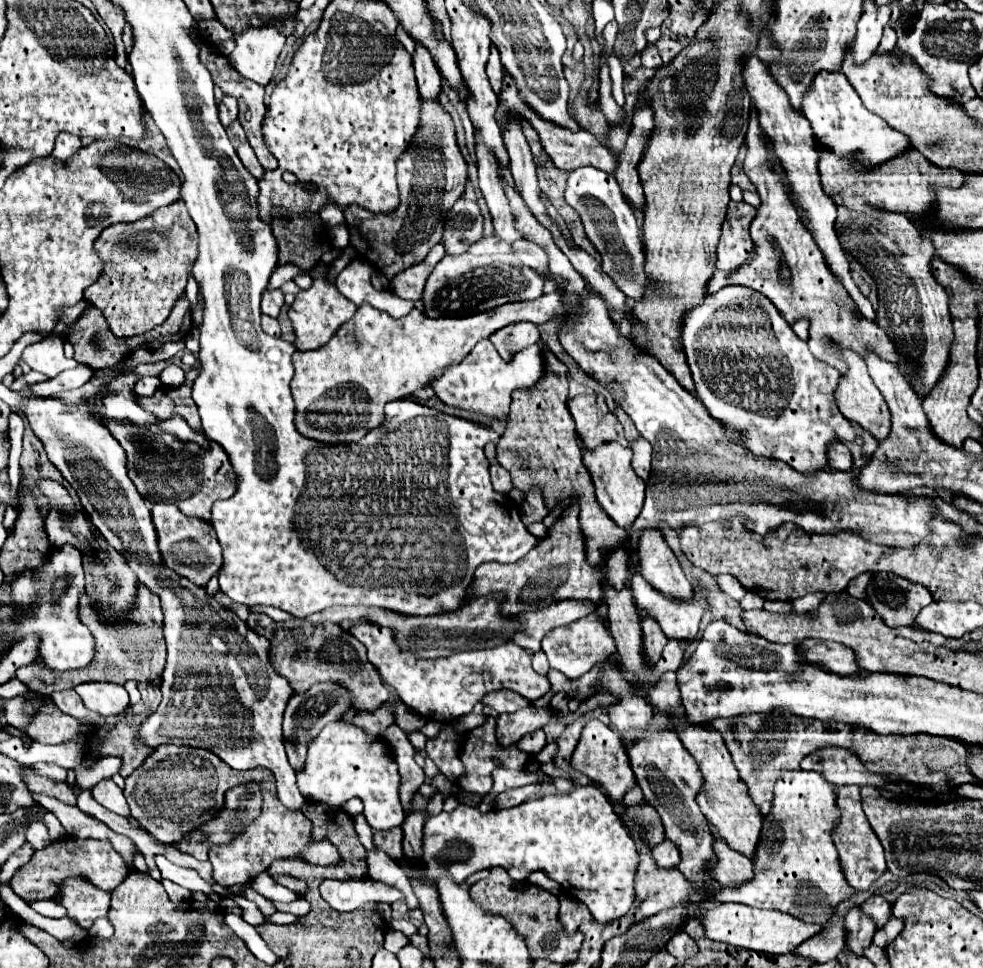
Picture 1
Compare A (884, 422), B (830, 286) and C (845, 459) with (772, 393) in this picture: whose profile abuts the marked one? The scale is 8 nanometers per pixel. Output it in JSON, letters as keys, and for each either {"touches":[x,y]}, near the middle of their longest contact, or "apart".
{"A":{"touches":[838,405]},"B":{"touches":[758,292]},"C":{"touches":[827,453]}}

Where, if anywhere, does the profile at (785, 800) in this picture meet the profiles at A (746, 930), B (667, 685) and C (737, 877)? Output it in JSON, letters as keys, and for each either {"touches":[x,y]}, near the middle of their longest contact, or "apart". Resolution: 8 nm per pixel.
{"A":{"touches":[757,907]},"B":{"touches":[761,829]},"C":{"touches":[739,886]}}

